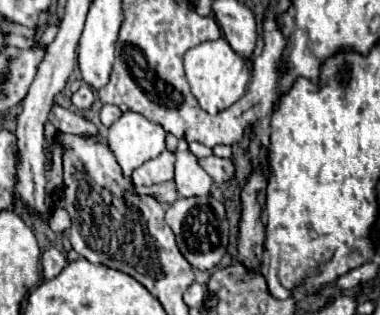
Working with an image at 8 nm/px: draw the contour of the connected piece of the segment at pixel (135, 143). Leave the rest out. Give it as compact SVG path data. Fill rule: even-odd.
M124 113L108 133L108 147L114 153L124 177L130 177L144 161L166 151L166 131L140 113Z

